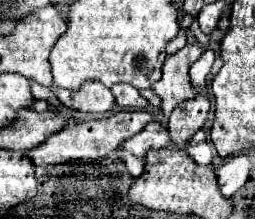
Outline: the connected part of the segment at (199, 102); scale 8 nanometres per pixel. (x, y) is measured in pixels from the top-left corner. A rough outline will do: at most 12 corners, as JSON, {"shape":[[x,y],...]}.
{"shape":[[201,91],[169,119],[171,141],[189,143],[203,129],[211,101]]}

